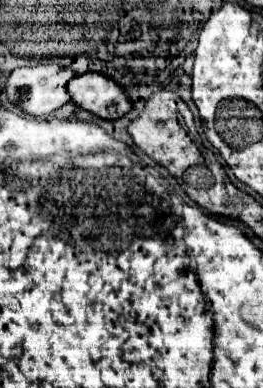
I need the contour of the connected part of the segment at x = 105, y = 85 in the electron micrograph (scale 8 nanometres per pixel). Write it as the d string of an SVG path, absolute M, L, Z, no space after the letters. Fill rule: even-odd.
M83 73L69 83L75 105L99 115L101 119L121 119L133 109L129 95L103 73Z

